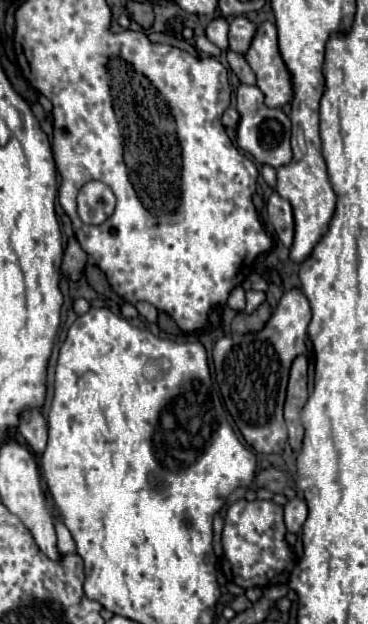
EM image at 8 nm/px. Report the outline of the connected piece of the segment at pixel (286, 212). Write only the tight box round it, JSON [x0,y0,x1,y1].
[267,192,293,248]

